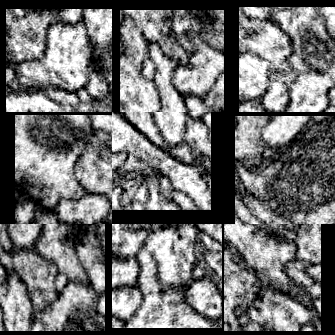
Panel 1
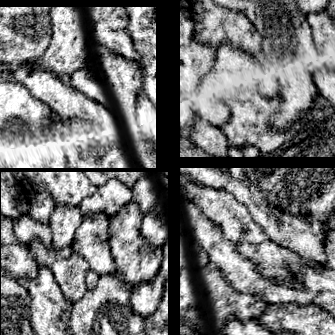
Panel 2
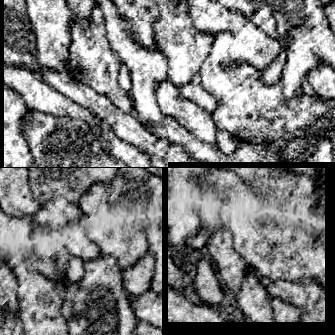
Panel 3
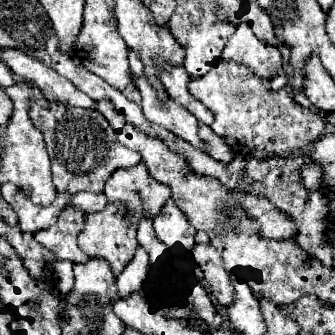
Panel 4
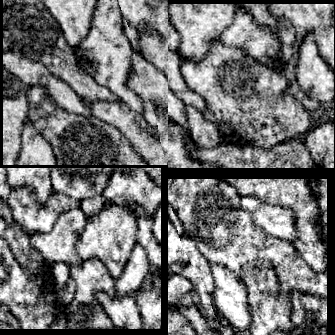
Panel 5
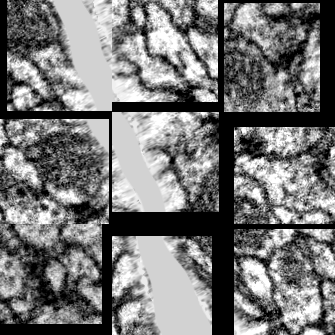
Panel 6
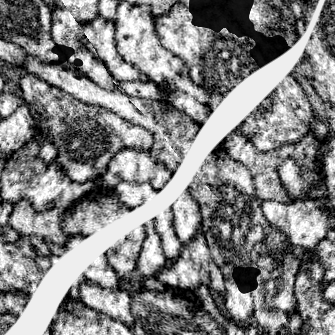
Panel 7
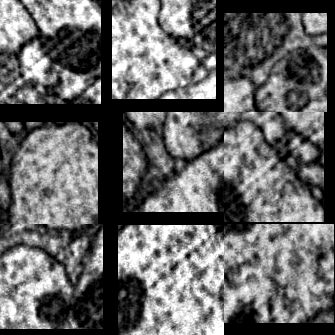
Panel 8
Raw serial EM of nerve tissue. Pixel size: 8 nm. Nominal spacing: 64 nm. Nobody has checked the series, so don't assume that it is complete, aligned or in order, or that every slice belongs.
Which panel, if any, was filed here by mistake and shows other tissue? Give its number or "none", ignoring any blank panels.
8

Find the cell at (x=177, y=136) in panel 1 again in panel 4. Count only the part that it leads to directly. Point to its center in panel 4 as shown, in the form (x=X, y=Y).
(x=136, y=23)

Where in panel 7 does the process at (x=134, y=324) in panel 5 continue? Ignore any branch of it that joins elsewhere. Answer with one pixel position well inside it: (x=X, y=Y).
(x=116, y=303)

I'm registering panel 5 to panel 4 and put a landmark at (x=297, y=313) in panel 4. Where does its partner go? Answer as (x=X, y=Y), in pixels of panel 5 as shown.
(x=285, y=311)

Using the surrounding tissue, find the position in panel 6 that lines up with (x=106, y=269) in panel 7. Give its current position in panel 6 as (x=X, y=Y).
(x=85, y=258)

